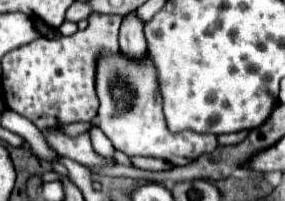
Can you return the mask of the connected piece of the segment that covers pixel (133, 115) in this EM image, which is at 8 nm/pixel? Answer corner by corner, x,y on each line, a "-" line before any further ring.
121,52
101,56
97,60
95,82
101,102
97,124
113,146
127,156
153,156
175,166
185,166
219,146
215,134
193,134
193,130
173,134
167,130
165,114
161,110
161,94
157,94
157,72
153,70
153,62
149,62
149,54
141,58
141,62
129,62

